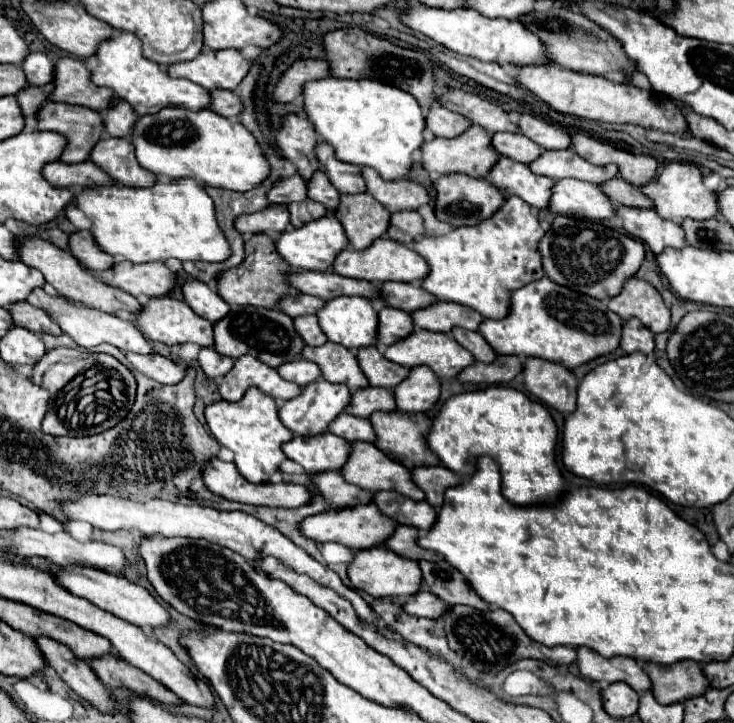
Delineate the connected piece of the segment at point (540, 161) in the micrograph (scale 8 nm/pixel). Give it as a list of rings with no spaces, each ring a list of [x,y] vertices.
[[[543,150],[541,158],[535,158],[529,168],[533,170],[533,174],[543,174],[553,180],[577,178],[591,184],[601,184],[617,174],[615,164],[593,166],[573,150]]]

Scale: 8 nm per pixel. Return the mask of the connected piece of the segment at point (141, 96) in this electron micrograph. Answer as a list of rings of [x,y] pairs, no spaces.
[[[115,30],[111,38],[103,40],[97,46],[95,58],[97,68],[91,70],[91,80],[97,86],[111,88],[117,94],[117,98],[129,102],[139,116],[157,114],[165,106],[179,106],[187,110],[201,110],[209,106],[209,90],[183,78],[171,78],[161,70],[159,64],[143,58],[141,42],[135,38],[135,34]]]

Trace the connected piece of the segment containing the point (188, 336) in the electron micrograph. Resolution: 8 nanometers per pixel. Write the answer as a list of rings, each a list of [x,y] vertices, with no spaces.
[[[169,296],[161,298],[149,298],[137,314],[133,314],[133,324],[141,330],[141,334],[151,342],[163,342],[163,344],[183,344],[193,342],[199,346],[213,346],[213,324],[199,314],[195,314],[183,300],[175,300]]]

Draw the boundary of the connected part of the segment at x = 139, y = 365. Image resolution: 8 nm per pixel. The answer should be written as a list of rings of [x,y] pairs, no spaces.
[[[125,352],[125,356],[133,368],[137,368],[145,376],[149,376],[161,384],[175,384],[185,376],[185,370],[181,366],[177,366],[175,362],[171,362],[169,358],[165,358],[161,354],[143,356],[143,354]]]

